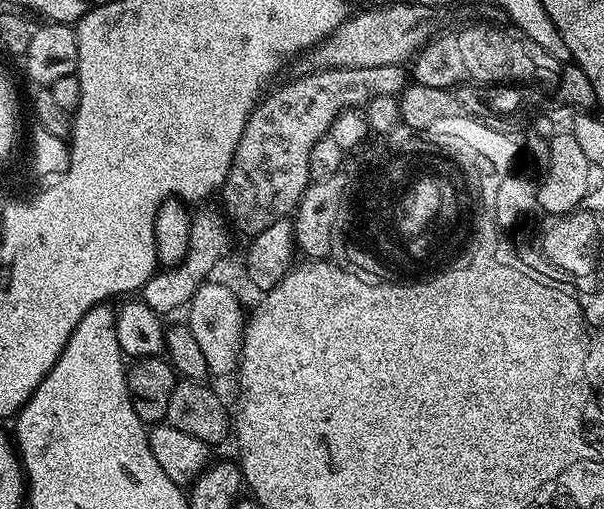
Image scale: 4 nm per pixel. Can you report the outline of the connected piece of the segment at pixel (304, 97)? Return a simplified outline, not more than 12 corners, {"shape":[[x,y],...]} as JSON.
{"shape":[[400,65],[316,70],[254,107],[221,189],[252,236],[292,215],[343,111]]}

